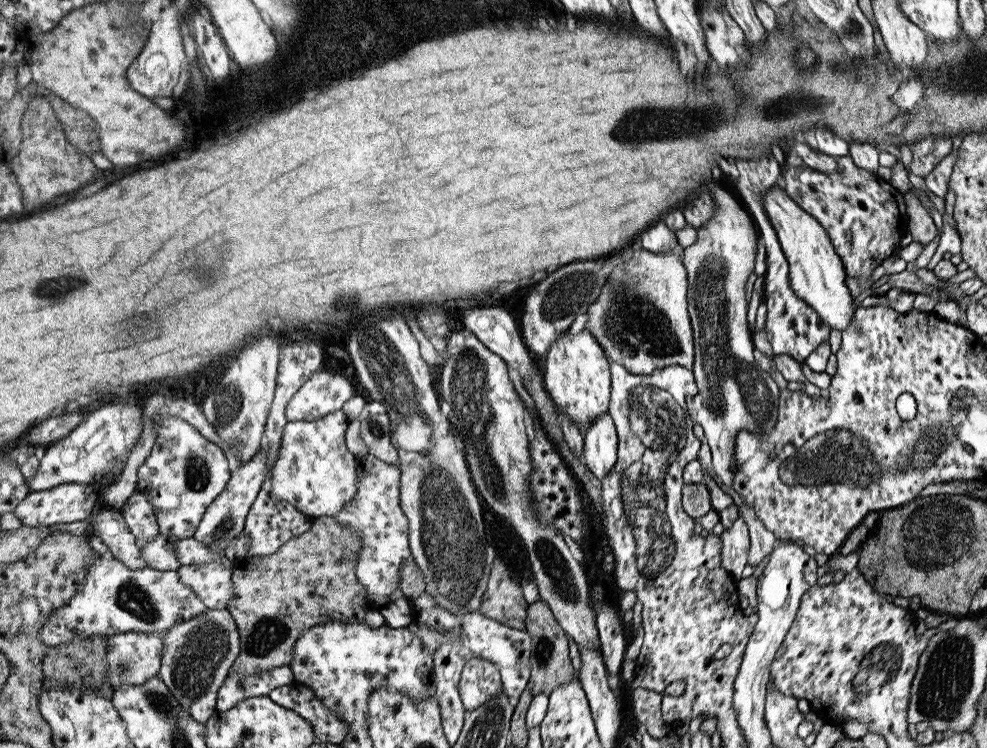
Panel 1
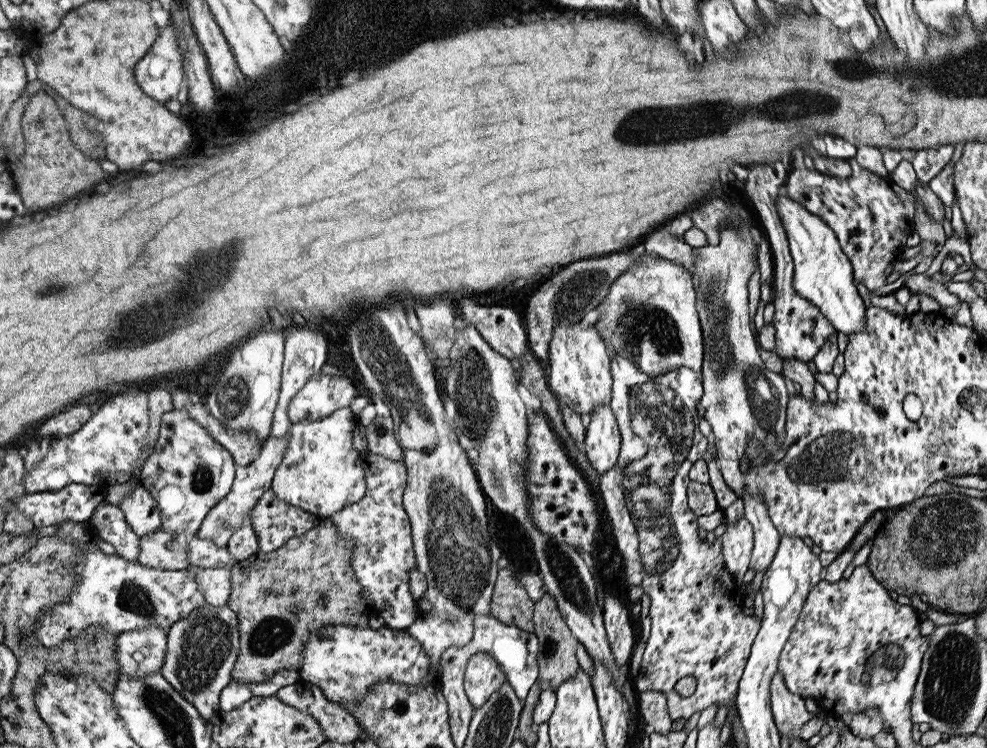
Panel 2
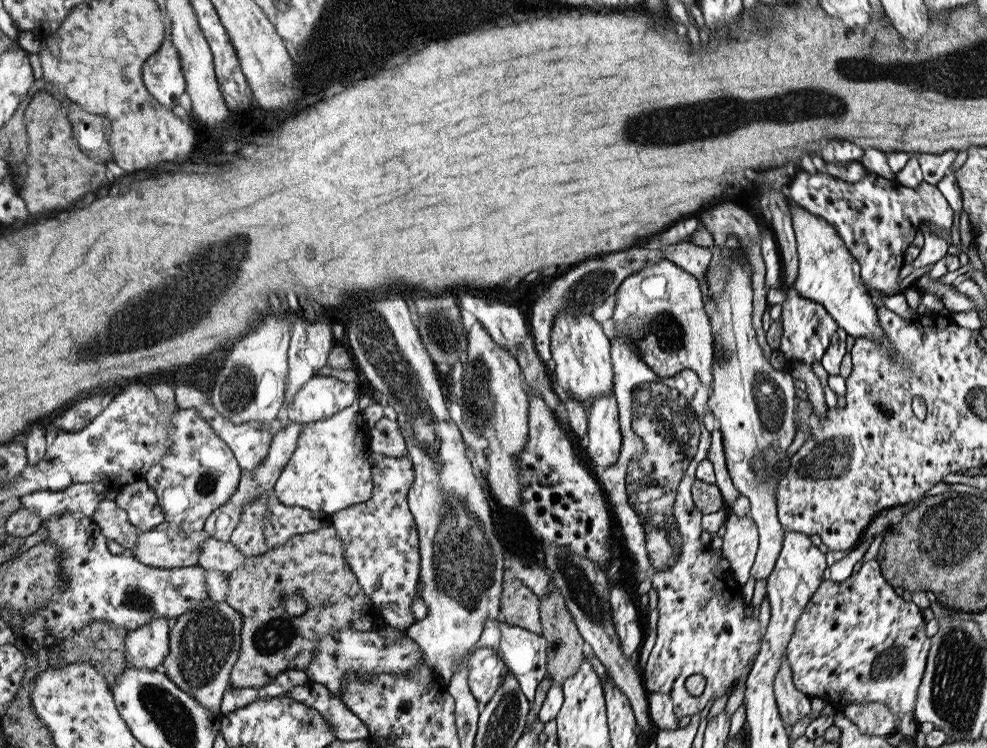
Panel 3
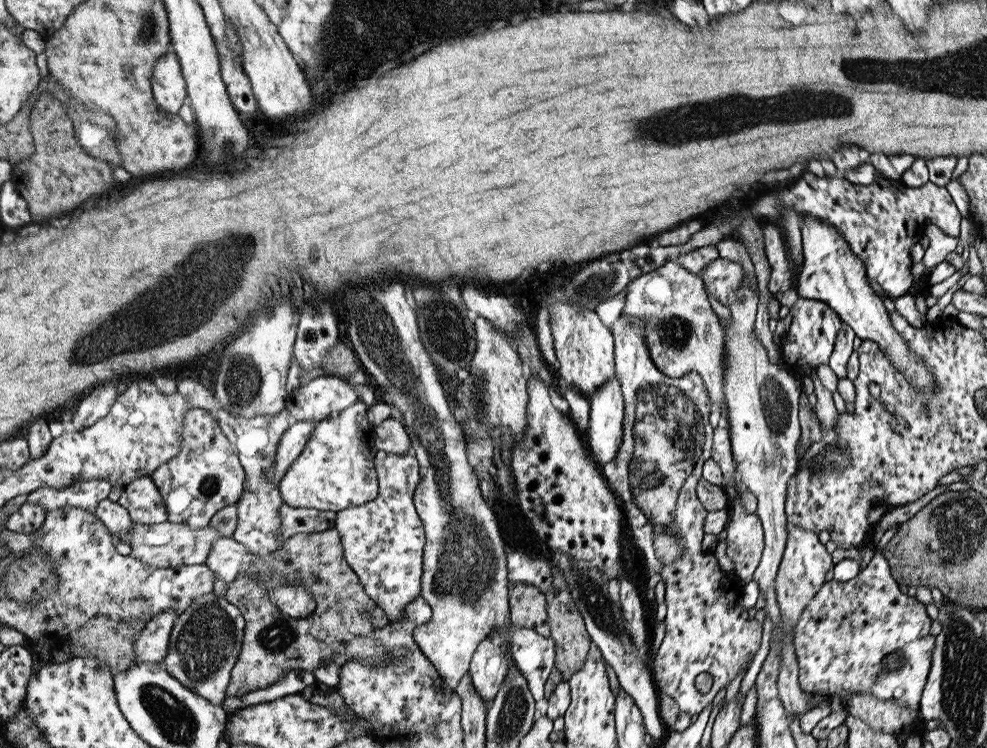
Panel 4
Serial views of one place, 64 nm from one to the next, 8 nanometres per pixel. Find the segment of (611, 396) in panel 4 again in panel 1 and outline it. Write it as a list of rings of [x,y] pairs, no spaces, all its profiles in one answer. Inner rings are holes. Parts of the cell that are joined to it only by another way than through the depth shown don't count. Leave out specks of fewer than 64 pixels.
[[[605,412],[583,432],[583,458],[589,472],[601,482],[617,462],[617,434],[613,418]]]

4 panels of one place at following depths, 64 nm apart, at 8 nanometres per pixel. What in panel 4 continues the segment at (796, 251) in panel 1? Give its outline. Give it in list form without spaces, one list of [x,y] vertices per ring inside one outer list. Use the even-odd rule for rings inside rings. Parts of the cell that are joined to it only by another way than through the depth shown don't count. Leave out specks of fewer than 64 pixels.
[[[801,216],[801,236],[803,236],[801,240],[803,262],[799,266],[797,282],[795,282],[797,296],[827,304],[861,342],[867,340],[875,344],[883,352],[883,356],[889,358],[889,364],[893,364],[893,368],[899,370],[909,380],[911,386],[933,388],[933,378],[923,368],[923,360],[917,360],[917,356],[913,356],[909,346],[893,330],[889,322],[889,312],[883,306],[885,300],[883,294],[873,284],[869,284],[863,262],[851,252],[843,236],[823,220],[805,218],[805,216]]]

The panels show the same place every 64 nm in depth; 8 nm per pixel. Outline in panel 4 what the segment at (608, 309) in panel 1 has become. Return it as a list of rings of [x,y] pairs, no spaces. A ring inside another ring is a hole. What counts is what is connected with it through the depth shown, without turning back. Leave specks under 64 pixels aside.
[[[665,262],[661,268],[655,268],[643,276],[637,276],[625,286],[625,304],[621,308],[621,316],[633,316],[633,320],[643,322],[643,334],[647,340],[647,350],[653,366],[659,370],[659,374],[667,378],[681,378],[689,376],[691,372],[697,374],[711,398],[713,404],[721,408],[721,420],[717,426],[727,428],[727,404],[725,404],[725,326],[721,326],[721,320],[713,314],[709,302],[707,302],[707,290],[703,286],[703,278],[693,274],[689,268],[679,266],[677,262]]]

